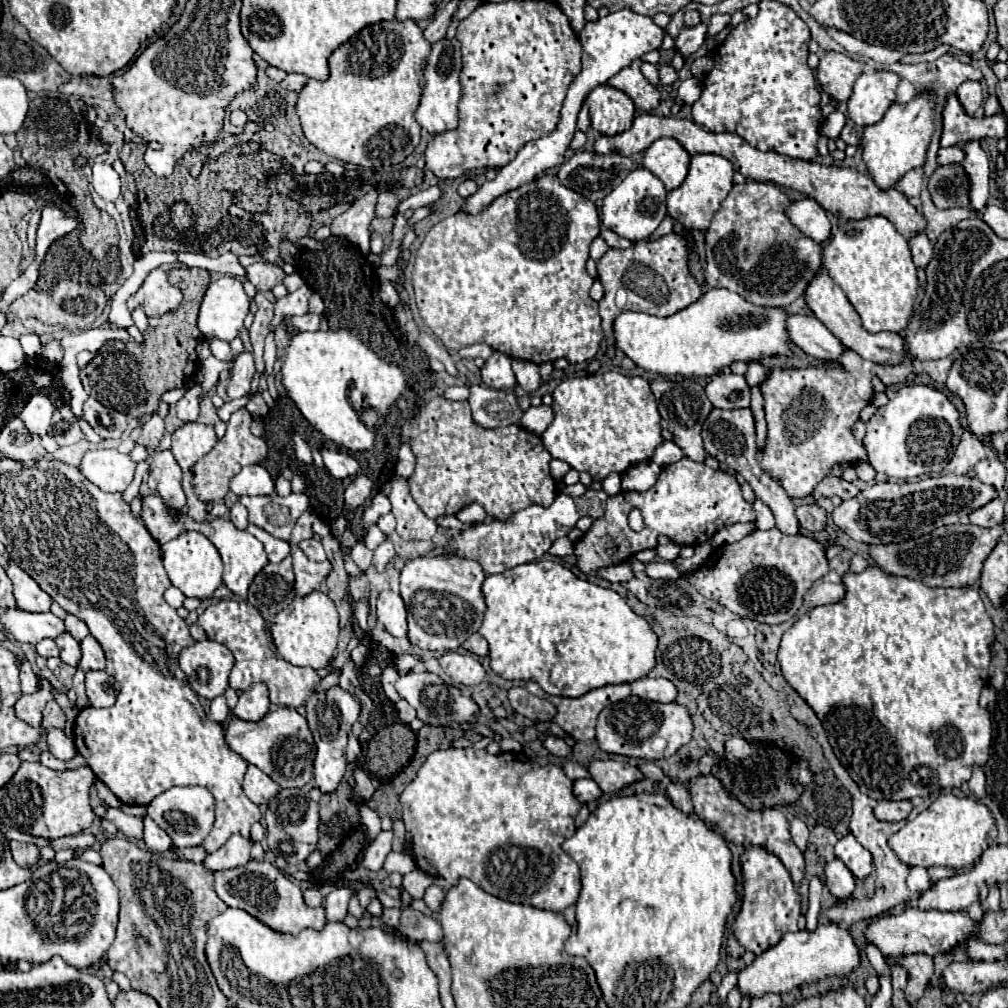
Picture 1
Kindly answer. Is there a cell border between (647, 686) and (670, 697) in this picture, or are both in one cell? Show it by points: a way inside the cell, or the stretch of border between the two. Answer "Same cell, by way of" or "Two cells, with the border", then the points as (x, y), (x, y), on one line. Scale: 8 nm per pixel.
Same cell, by way of (660, 688)

